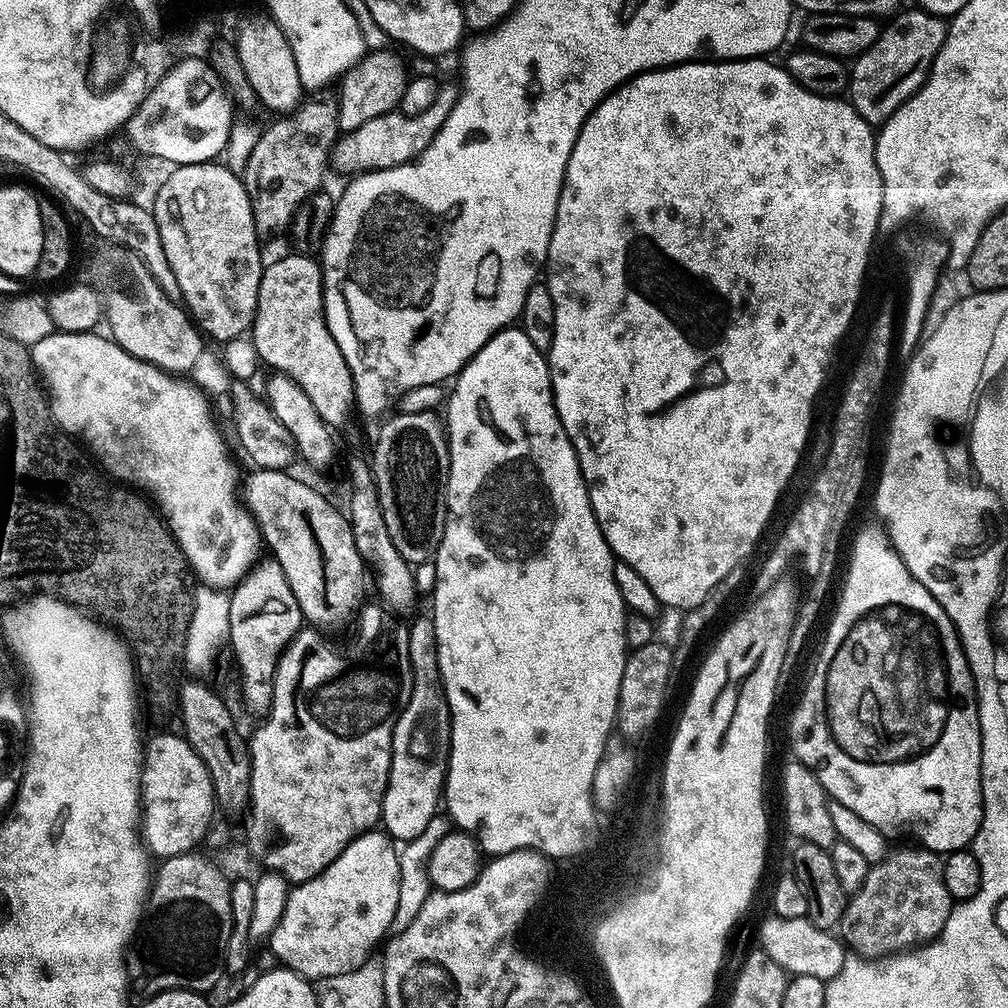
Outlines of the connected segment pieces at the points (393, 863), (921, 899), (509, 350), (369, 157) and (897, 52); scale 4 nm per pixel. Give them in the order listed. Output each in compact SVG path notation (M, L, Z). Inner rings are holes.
M384 830L364 832L322 874L295 885L270 937L272 952L280 959L277 961L309 982L358 970L392 932L399 856L397 845Z
M911 847L889 851L883 860L871 865L862 890L851 893L845 903L838 932L855 955L891 956L934 939L946 926L954 901L946 890L943 859L929 848Z
M523 327L501 328L495 336L491 336L486 346L482 346L482 350L478 350L478 354L460 369L452 386L452 392L450 388L446 396L446 416L456 416L456 412L492 412L492 432L496 432L500 440L552 440L552 416L558 416L558 410L540 408L540 404L536 404L536 400L556 404L552 397L548 362L545 353L539 352L534 342L526 338Z
M445 83L438 98L434 98L434 106L430 106L430 110L422 110L422 114L406 116L399 110L387 112L378 118L370 118L370 122L362 122L362 126L358 126L353 132L343 133L330 153L331 171L341 172L344 178L351 178L361 172L377 172L415 161L420 152L430 146L442 122L446 122L457 95L457 85Z
M923 10L911 11L901 16L893 15L887 21L888 28L887 24L881 27L874 46L855 57L850 64L847 99L854 111L873 126L883 125L894 110L902 106L902 102L909 100L920 89L948 33L948 24L941 17Z

